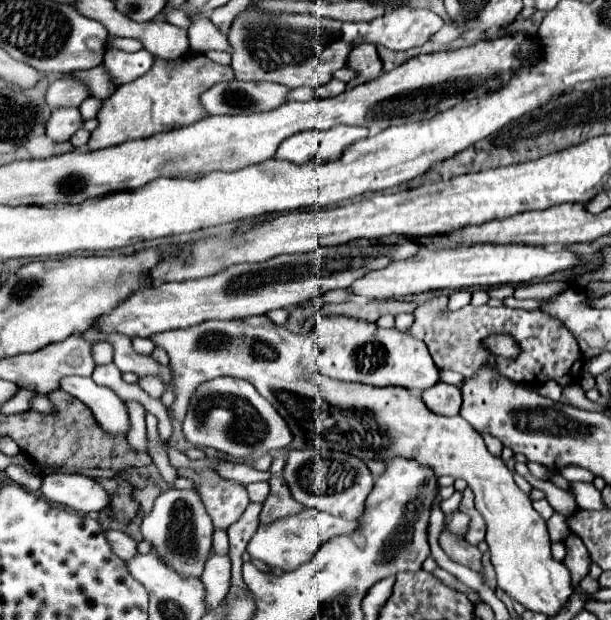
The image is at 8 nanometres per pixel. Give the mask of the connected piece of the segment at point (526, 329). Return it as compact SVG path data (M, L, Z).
M437 296L427 300L415 310L415 324L409 328L409 334L421 338L433 360L435 366L441 370L453 370L467 376L473 376L489 358L489 352L483 346L483 340L491 334L509 334L519 344L521 354L517 358L495 358L499 372L503 376L511 376L511 380L519 382L535 382L543 384L547 380L555 380L563 386L573 384L581 376L581 352L571 334L557 324L557 320L549 320L539 310L515 310L515 308L491 308L479 306L471 308L465 306L457 312L445 312L447 296Z

